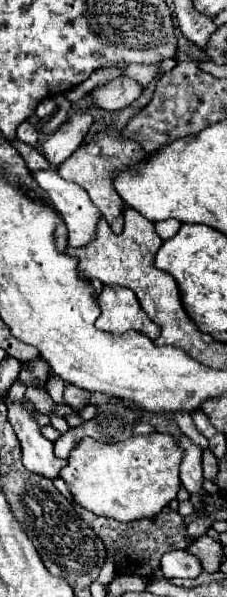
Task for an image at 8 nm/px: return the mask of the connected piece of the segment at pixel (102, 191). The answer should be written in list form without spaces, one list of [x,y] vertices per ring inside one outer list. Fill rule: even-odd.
[[[105,128],[103,132],[95,134],[91,138],[91,142],[83,142],[61,166],[59,166],[59,174],[63,174],[65,180],[71,180],[79,186],[83,186],[91,198],[91,202],[101,210],[103,218],[109,222],[109,226],[113,228],[115,234],[119,234],[123,230],[123,200],[119,198],[119,194],[113,188],[113,172],[119,166],[125,166],[127,162],[139,162],[139,158],[143,158],[145,152],[143,148],[129,140],[123,138],[123,134],[119,130],[113,128]],[[95,146],[99,146],[99,154],[95,156]]]

